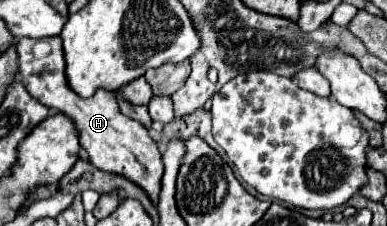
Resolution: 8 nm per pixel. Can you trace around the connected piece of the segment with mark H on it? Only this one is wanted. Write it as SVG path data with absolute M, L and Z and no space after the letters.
M60 37L18 39L16 51L18 51L18 77L22 77L24 87L42 105L56 109L58 113L72 119L80 135L80 145L88 155L88 161L102 171L120 173L126 179L138 183L156 203L164 165L160 159L158 143L150 137L148 129L138 121L128 119L120 113L114 93L106 89L96 89L92 97L84 99L84 97L76 97L76 93L68 89L68 79L64 79L64 53L62 53Z

